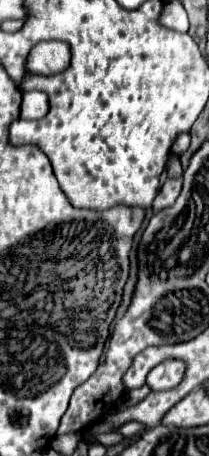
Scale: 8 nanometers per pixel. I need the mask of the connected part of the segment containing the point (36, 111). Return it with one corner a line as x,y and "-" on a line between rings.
28,92
24,94
22,114
24,120
40,120
48,112
48,96
44,92

